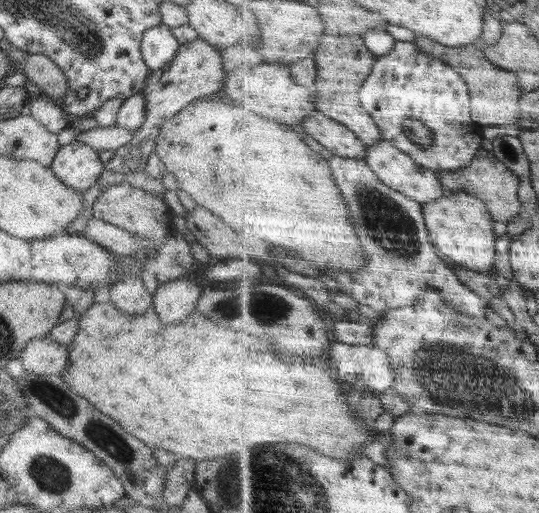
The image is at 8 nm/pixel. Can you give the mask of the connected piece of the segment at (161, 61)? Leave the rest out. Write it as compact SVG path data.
M166 25L148 29L142 35L140 52L151 70L160 69L174 59L180 44Z

